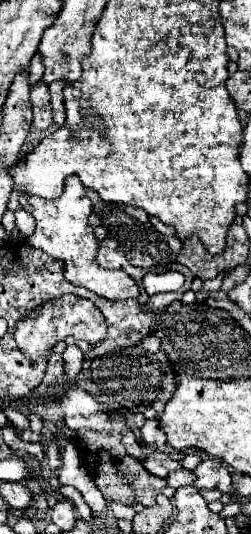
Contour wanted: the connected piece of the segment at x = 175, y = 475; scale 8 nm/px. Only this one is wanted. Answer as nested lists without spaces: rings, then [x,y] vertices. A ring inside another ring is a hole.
[[[176,470],[176,472],[172,472],[172,474],[168,474],[166,476],[166,482],[168,482],[168,486],[172,486],[172,488],[180,488],[180,486],[188,486],[188,484],[192,484],[194,482],[194,474],[190,472],[190,470]]]

